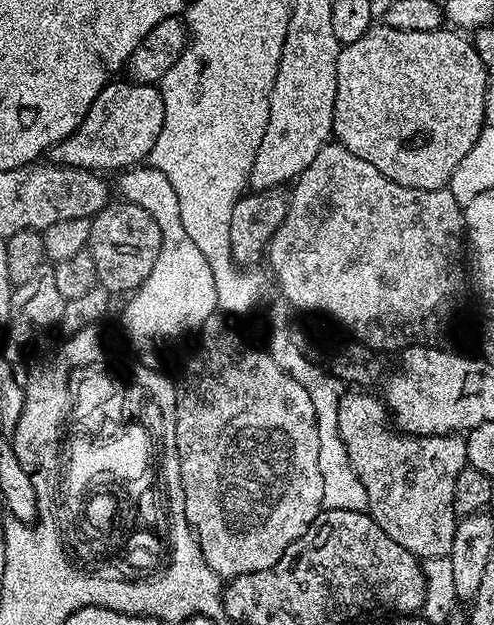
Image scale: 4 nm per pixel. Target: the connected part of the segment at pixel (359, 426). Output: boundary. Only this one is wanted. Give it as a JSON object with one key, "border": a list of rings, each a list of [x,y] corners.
{"border":[[[358,389],[347,390],[340,397],[340,415],[338,428],[340,441],[348,451],[348,461],[368,493],[368,514],[374,518],[376,525],[396,541],[404,545],[419,560],[445,559],[452,549],[452,537],[458,528],[458,519],[454,514],[454,490],[456,477],[468,466],[466,462],[466,441],[461,434],[449,435],[408,435],[392,429],[392,420],[387,412],[385,402],[374,393],[363,393]]]}

